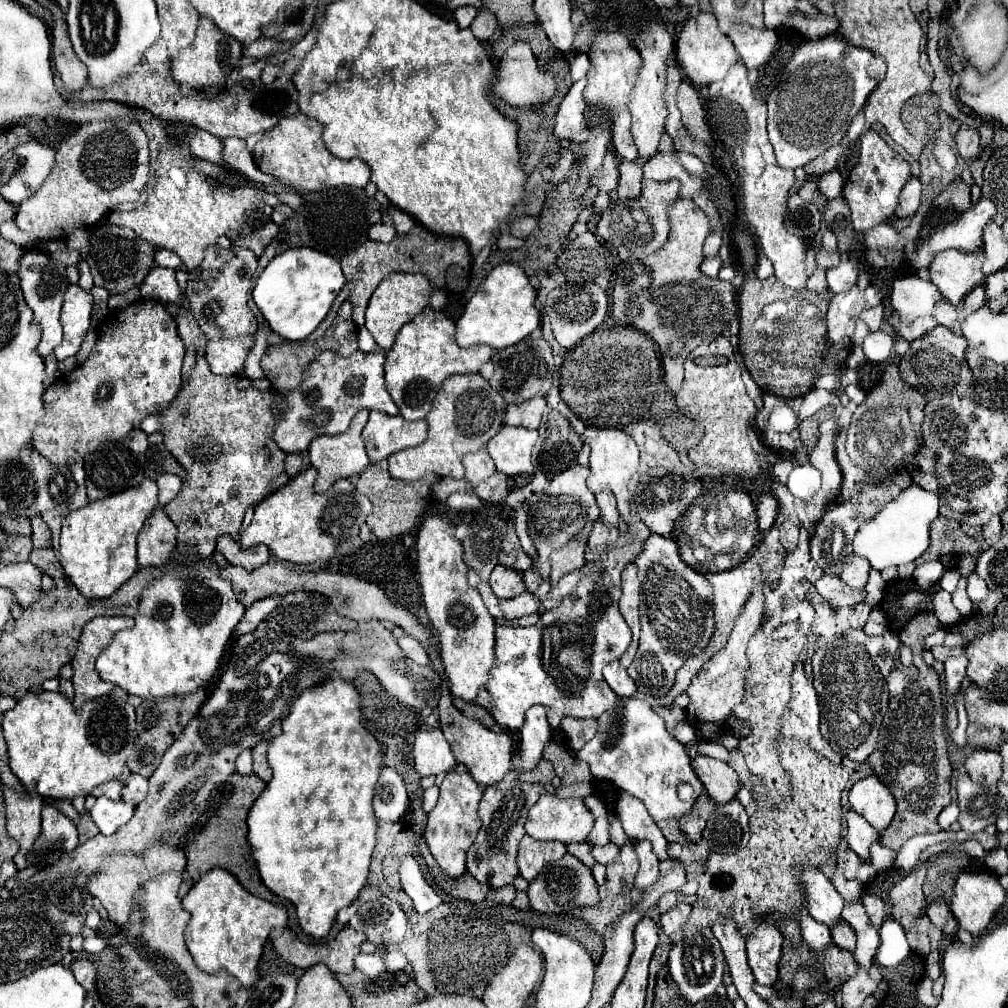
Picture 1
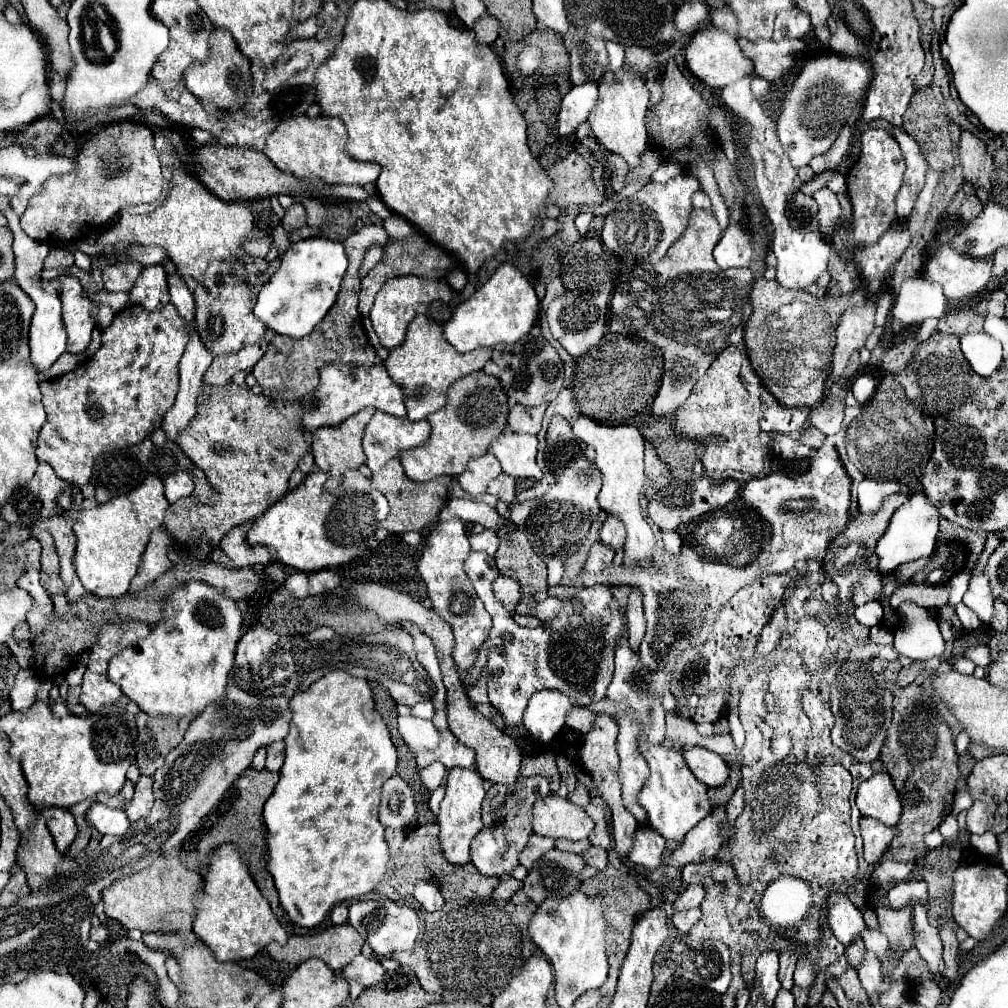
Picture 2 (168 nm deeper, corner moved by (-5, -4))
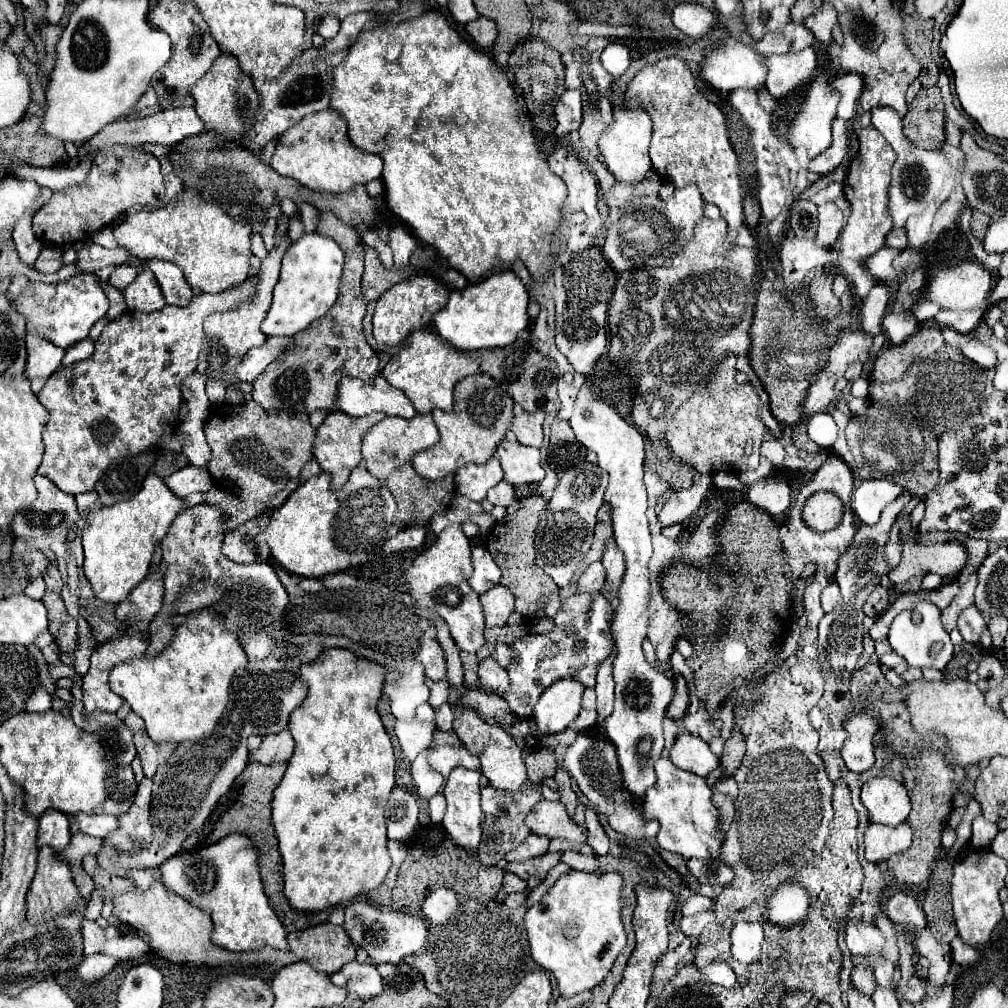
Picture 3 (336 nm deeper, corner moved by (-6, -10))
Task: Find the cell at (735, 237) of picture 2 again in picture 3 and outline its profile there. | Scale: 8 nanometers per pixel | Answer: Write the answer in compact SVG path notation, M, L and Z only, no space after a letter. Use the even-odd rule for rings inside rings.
M664 58L656 64L644 66L630 82L624 102L628 106L644 108L652 118L652 142L650 160L654 170L670 180L676 188L684 184L696 184L704 202L716 204L722 218L728 222L726 250L736 246L738 230L744 226L742 214L742 190L738 178L738 158L726 136L726 120L716 104L698 90L694 74L686 68L682 58Z

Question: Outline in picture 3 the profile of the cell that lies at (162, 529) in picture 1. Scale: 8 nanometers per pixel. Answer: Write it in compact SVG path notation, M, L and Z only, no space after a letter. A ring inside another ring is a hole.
M152 566L150 574L128 594L124 602L116 606L116 616L126 622L152 620L160 610L164 596L164 570L160 566Z

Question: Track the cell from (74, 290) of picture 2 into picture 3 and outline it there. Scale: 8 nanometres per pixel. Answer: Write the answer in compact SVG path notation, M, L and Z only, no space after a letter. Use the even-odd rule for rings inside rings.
M78 274L66 282L60 282L56 286L56 294L52 302L44 302L40 294L24 296L22 300L14 302L14 308L26 316L28 332L36 330L46 340L54 342L56 346L68 350L76 342L82 342L88 338L90 328L106 316L108 312L108 298L102 292L96 274Z

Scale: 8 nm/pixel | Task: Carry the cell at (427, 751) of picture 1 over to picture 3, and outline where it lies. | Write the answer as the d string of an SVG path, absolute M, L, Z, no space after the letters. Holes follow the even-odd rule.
M444 744L444 746L430 748L428 762L444 778L448 778L448 774L458 766L464 766L468 770L480 770L480 760L474 754L470 754L464 746L448 746L448 744Z

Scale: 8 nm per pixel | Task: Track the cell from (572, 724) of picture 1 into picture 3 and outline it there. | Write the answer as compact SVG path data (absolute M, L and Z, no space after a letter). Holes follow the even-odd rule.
M580 710L580 714L570 724L570 728L576 730L576 732L586 732L594 724L596 724L596 712L594 710Z

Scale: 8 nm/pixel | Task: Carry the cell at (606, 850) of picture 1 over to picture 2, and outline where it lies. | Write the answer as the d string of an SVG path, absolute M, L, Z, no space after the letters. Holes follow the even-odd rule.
M591 846L589 850L581 852L581 858L583 858L589 866L593 866L593 868L597 868L597 870L605 870L605 868L607 868L607 852L605 852L603 848Z

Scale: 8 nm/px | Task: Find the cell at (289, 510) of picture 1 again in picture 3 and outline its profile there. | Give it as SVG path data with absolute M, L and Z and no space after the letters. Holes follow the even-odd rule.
M358 466L352 470L350 480L340 490L330 490L330 476L318 474L304 484L300 484L292 496L272 512L270 524L264 532L258 534L258 542L264 542L270 546L272 556L292 574L302 578L322 578L326 574L344 572L352 566L364 564L370 558L370 552L374 548L380 550L384 540L388 538L388 530L394 522L396 514L396 502L392 494L386 490L384 482L368 474L364 466Z

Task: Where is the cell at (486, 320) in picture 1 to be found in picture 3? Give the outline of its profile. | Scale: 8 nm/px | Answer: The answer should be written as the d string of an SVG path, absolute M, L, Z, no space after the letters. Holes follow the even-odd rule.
M502 270L480 284L470 284L462 290L454 290L446 308L434 314L434 326L444 340L464 352L510 346L530 324L526 308L528 290L512 270Z

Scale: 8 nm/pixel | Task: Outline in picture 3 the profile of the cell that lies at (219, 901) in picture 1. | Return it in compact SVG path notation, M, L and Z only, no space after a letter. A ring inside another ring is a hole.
M230 834L208 848L172 856L162 864L160 874L168 890L180 894L192 904L198 904L202 910L212 910L212 942L216 946L230 952L262 950L264 946L288 950L286 930L264 894L256 864L256 850L246 836Z

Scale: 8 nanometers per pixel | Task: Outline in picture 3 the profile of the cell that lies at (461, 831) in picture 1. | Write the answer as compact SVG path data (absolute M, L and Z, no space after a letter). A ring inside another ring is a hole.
M456 768L456 770L452 770L452 774L446 780L446 788L444 788L446 792L442 792L448 802L442 826L446 828L446 832L450 834L452 842L458 848L472 850L472 852L478 850L478 842L482 836L482 824L484 824L484 814L480 808L480 782L478 780L480 780L478 772L472 772L466 768Z

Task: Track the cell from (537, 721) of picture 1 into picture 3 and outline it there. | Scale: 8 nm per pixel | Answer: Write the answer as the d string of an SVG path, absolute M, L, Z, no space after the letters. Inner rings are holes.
M572 680L554 682L548 690L544 690L532 714L532 720L536 722L536 732L540 736L564 732L580 712L582 692L584 688Z

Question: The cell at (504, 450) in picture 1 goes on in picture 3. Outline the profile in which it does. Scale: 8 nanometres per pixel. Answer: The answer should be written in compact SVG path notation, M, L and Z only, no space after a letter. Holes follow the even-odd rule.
M502 440L496 448L500 458L504 480L514 486L532 484L544 480L544 468L540 466L540 450L524 446L516 440Z

